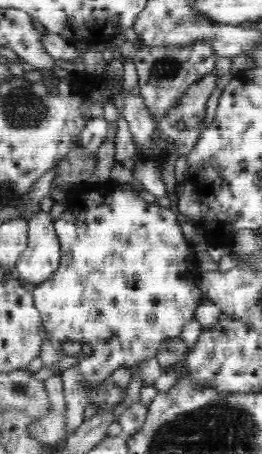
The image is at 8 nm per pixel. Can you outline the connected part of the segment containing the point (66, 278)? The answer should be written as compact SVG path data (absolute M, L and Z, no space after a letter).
M120 184L117 189L111 193L103 195L103 205L89 205L83 213L83 217L77 217L75 221L71 221L71 207L67 209L57 220L54 221L54 227L61 246L61 259L59 267L51 274L51 277L41 285L30 287L36 309L41 314L43 326L47 332L49 339L60 341L61 343L67 340L88 343L92 353L90 357L85 359L85 362L78 363L75 369L61 372L60 377L64 385L64 398L66 401L65 423L67 434L73 434L76 429L85 421L83 412L87 409L90 403L90 391L103 379L109 378L113 371L119 369L130 368L133 365L143 361L143 359L153 358L159 351L159 346L164 339L168 337L177 337L182 332L186 323L194 319L195 309L204 301L202 291L198 287L201 281L202 272L197 266L197 259L192 255L192 246L185 240L182 234L182 228L177 220L177 213L169 209L165 202L149 204L145 202L131 187L127 184Z

